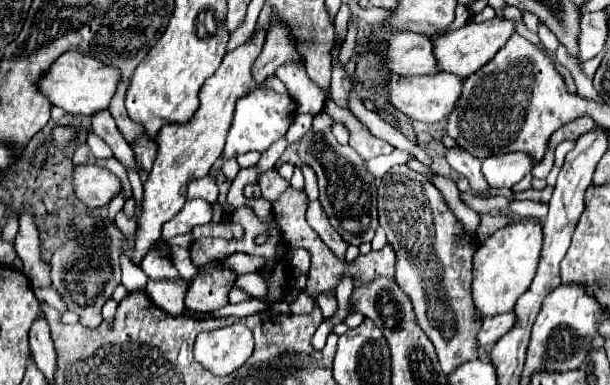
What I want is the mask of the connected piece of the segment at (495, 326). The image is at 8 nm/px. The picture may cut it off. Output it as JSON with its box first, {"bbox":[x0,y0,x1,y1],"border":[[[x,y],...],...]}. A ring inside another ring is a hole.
{"bbox":[478,312,514,346],"border":[[[506,312],[506,314],[498,314],[494,318],[486,318],[486,322],[482,322],[482,328],[478,332],[478,346],[488,346],[494,344],[502,334],[506,334],[506,330],[510,330],[510,324],[514,324],[514,312]]]}

